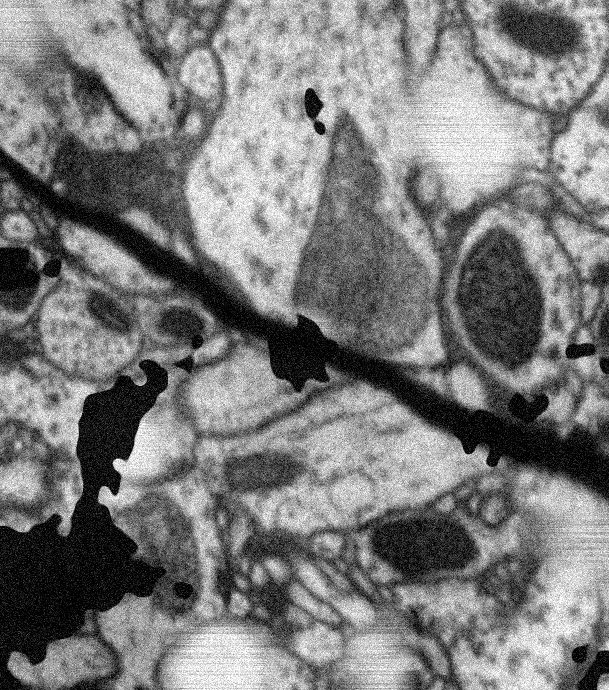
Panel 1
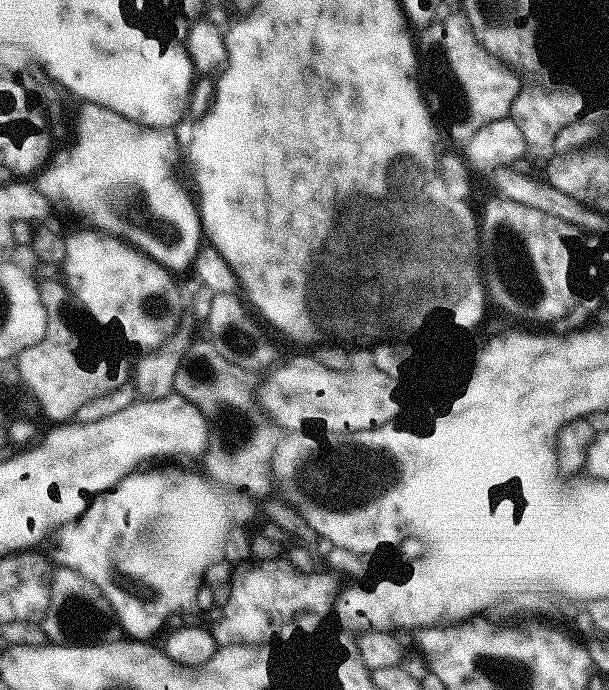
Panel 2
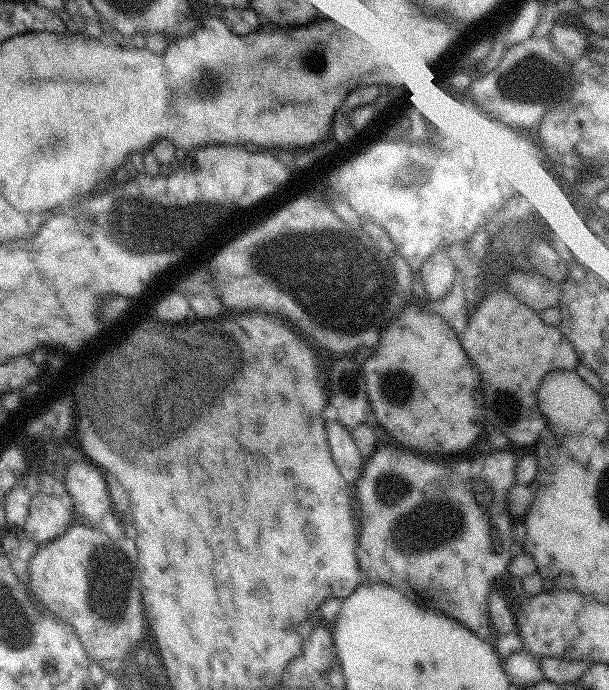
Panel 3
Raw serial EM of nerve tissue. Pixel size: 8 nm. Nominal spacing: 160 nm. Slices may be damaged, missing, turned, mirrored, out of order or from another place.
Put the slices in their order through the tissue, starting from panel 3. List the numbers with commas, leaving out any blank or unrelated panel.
3, 2, 1

